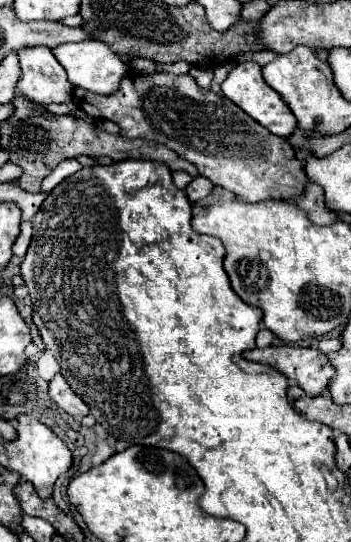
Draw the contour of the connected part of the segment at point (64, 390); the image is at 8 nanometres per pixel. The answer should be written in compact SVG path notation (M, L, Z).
M60 373L50 383L50 399L56 401L58 407L62 407L66 413L70 413L76 419L90 415L88 405L70 389L70 385L66 383L66 379Z

